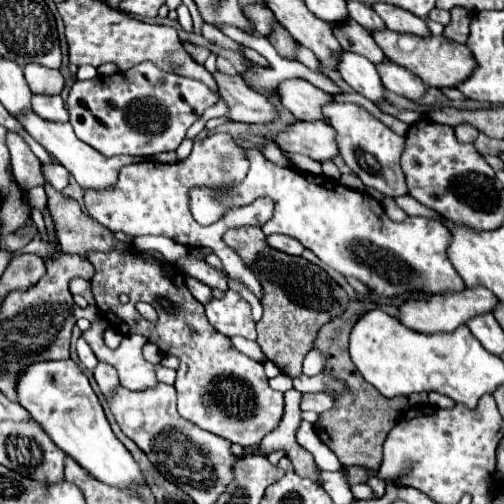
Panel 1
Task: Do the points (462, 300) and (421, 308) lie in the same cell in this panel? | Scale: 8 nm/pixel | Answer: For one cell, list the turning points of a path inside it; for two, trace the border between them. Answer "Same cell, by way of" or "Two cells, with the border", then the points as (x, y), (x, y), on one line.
Same cell, by way of (457, 316)

